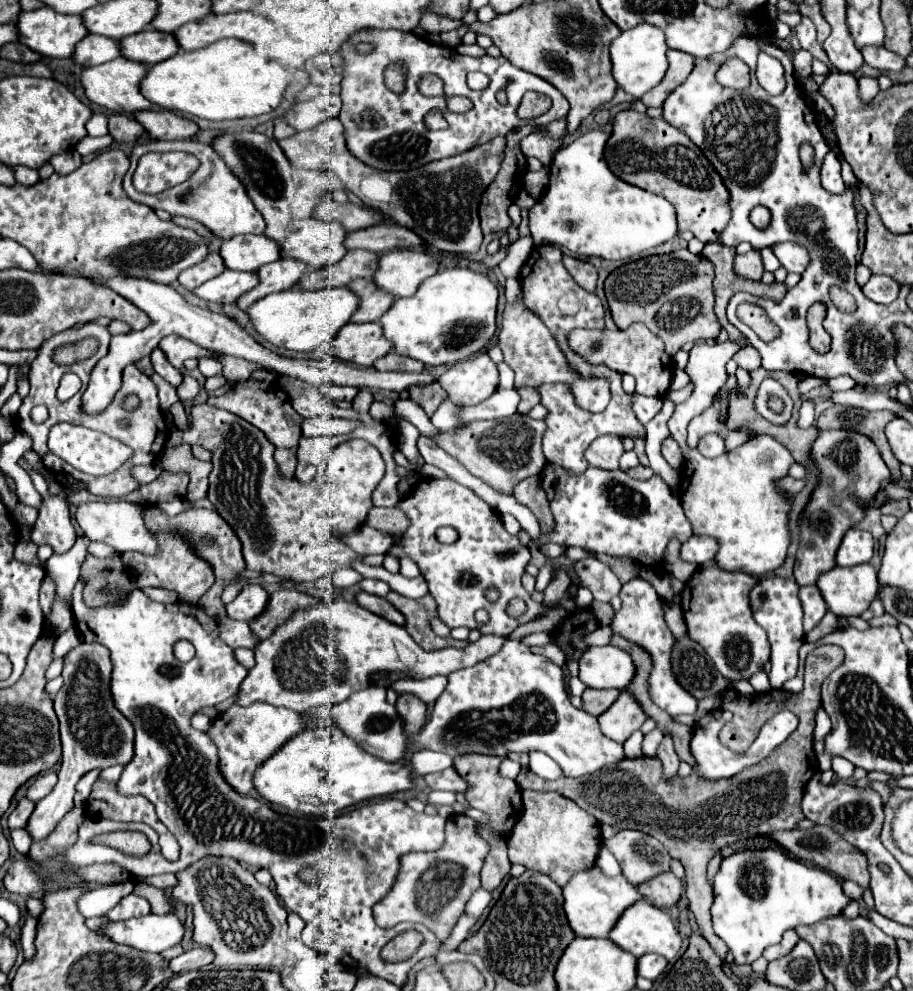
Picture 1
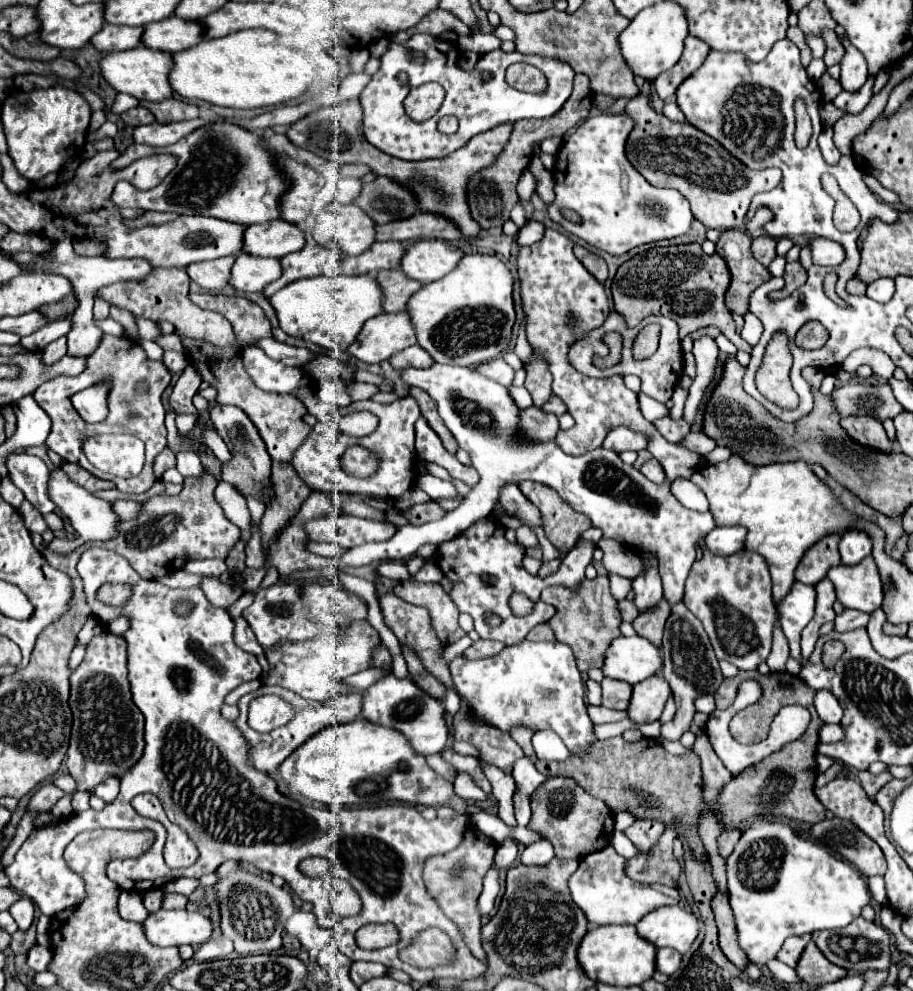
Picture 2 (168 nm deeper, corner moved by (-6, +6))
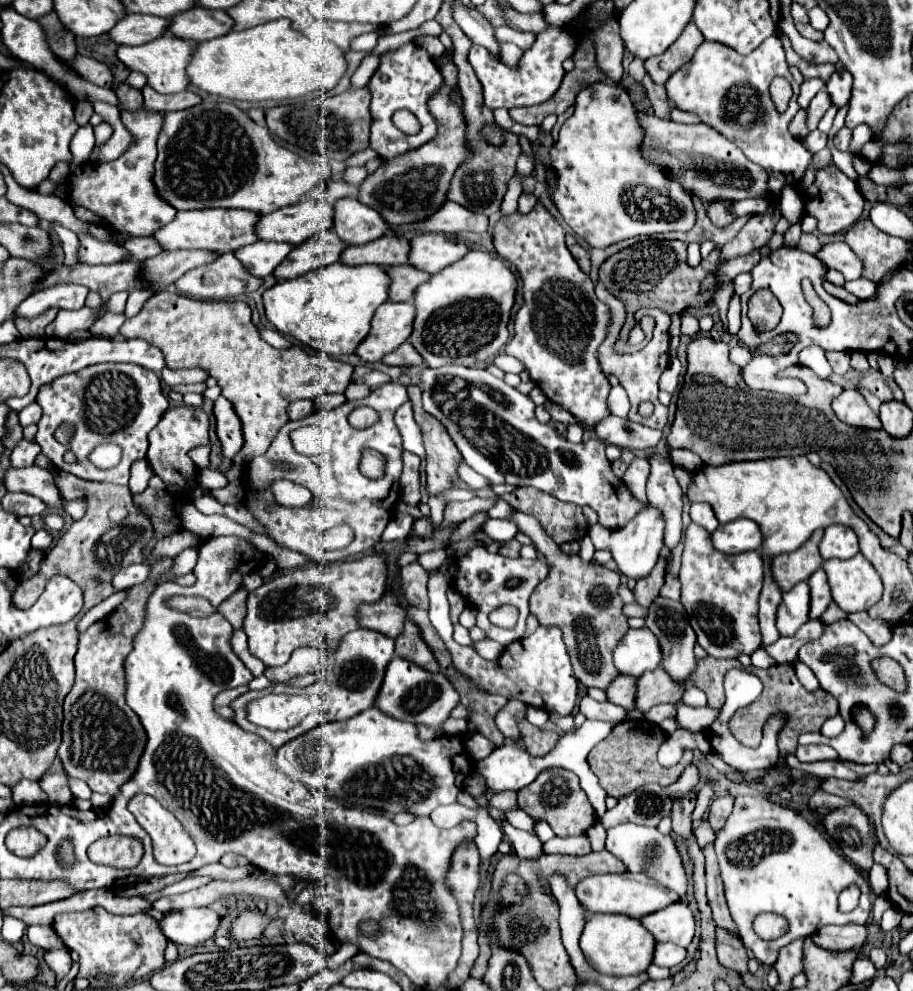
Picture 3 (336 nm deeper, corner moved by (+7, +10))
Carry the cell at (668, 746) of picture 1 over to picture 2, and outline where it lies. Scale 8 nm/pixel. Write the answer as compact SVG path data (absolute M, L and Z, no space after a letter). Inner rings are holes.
M678 602L672 608L670 618L666 620L662 654L664 654L664 678L670 684L670 688L674 690L674 700L676 700L676 714L670 722L666 722L662 726L662 736L680 738L684 732L690 730L690 722L696 712L694 698L702 694L702 686L718 688L724 680L718 658L712 650L712 644L700 624L700 620L686 608L684 602Z

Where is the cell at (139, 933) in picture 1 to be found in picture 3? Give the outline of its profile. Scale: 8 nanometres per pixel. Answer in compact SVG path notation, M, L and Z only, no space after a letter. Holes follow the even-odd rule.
M187 908L167 914L159 926L175 944L197 946L215 936L221 920L223 916L211 908Z

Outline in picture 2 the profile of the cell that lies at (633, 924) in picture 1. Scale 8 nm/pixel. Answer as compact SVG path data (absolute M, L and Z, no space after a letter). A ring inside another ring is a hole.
M660 906L646 914L636 924L636 930L640 938L648 938L656 948L668 946L684 954L698 936L698 920L680 906Z

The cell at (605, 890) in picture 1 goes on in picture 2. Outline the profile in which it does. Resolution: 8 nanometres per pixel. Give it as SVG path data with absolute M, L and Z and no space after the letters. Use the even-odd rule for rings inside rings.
M611 845L584 857L578 870L570 876L570 892L574 902L582 908L590 924L636 924L644 914L666 904L678 904L678 896L664 894L654 886L638 884L626 874L626 858L620 856Z

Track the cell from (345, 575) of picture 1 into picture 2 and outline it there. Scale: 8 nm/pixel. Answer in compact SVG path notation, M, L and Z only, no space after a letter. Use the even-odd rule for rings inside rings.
M380 562L376 572L384 578L392 578L392 580L400 580L400 582L410 576L404 562Z

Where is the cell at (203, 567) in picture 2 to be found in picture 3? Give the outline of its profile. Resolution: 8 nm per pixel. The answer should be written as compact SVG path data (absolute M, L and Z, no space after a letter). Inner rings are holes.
M149 562L133 564L133 566L119 570L119 574L113 578L113 586L117 590L125 590L125 588L131 588L135 584L141 584L147 576L149 576Z

